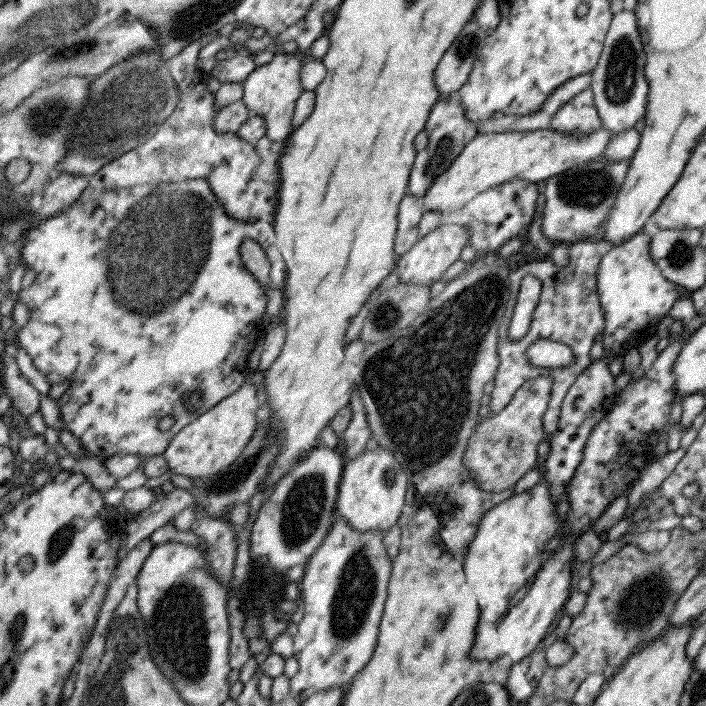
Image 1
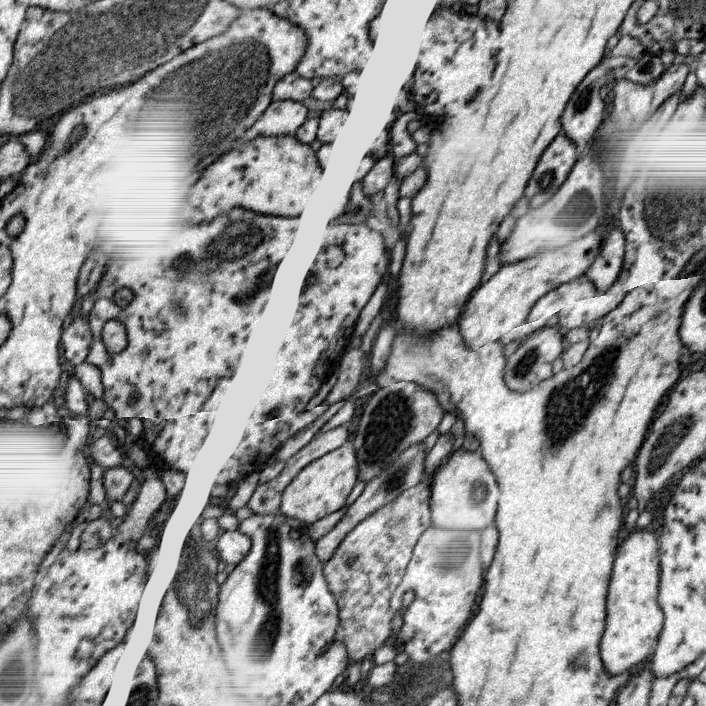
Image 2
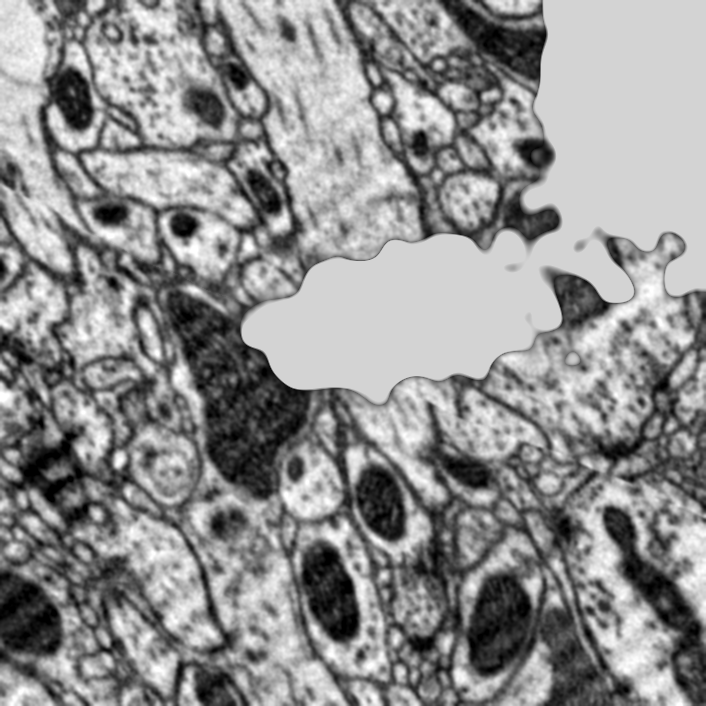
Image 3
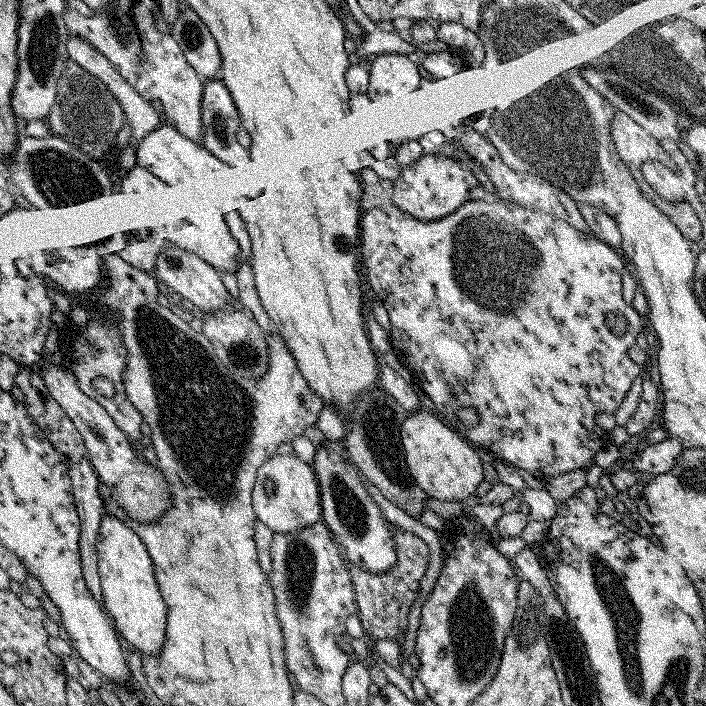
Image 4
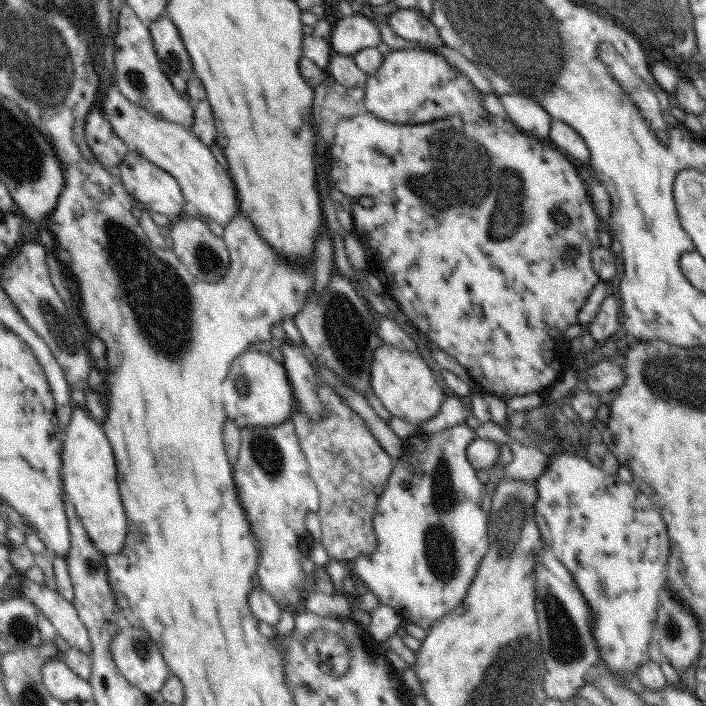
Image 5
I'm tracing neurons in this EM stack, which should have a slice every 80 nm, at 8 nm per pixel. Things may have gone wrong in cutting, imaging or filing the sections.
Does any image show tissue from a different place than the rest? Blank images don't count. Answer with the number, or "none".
none

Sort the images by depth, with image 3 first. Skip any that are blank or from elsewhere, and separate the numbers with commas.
3, 1, 4, 5, 2

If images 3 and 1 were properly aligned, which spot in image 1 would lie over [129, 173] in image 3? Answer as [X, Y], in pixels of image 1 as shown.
[564, 147]

